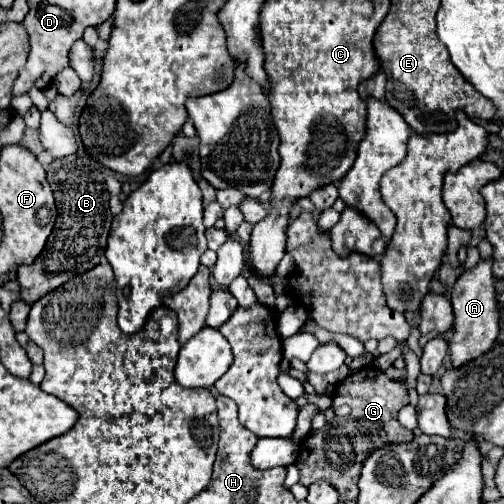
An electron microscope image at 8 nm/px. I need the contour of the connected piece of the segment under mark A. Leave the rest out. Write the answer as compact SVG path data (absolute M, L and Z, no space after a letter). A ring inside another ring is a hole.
M480 260L476 268L464 272L450 294L454 308L454 336L450 340L450 358L452 366L464 366L472 358L488 352L498 336L498 302L494 294L494 276L492 276L492 260Z

